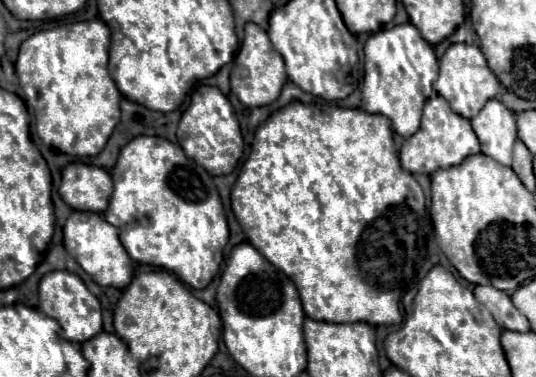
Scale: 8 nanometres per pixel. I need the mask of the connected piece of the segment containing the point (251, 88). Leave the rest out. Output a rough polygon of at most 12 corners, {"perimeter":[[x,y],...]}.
{"perimeter":[[248,23],[230,73],[246,107],[280,97],[284,59]]}

